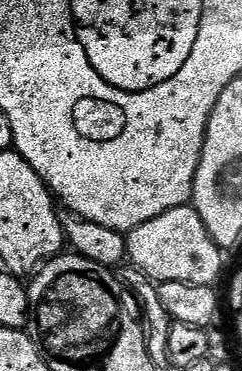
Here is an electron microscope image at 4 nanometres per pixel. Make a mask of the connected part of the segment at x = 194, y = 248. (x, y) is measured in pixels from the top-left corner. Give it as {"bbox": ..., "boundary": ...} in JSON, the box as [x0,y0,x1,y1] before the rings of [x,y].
{"bbox":[127,205,223,286],"boundary":[[[192,205],[171,208],[147,224],[128,231],[127,258],[138,270],[142,270],[154,283],[179,280],[183,284],[213,286],[221,274],[223,251],[207,232],[199,212]]]}

